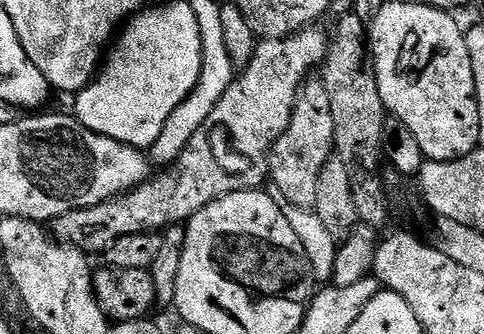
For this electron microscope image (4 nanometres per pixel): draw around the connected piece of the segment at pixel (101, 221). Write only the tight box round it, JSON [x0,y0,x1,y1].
[52,26,328,254]

